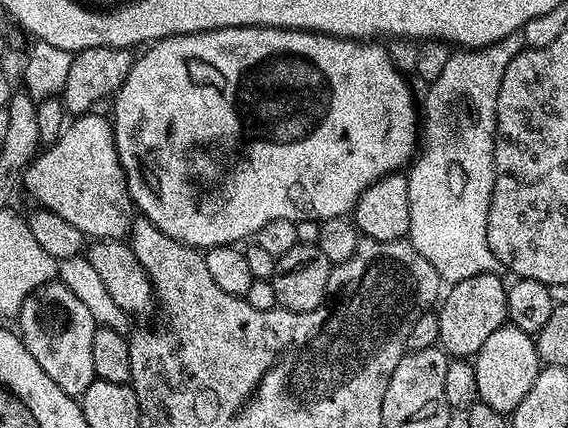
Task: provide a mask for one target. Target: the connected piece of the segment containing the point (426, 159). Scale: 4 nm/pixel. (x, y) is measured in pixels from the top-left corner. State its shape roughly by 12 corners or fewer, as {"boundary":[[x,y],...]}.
{"boundary":[[521,32],[451,52],[408,169],[410,244],[443,282],[488,245],[496,99]]}

